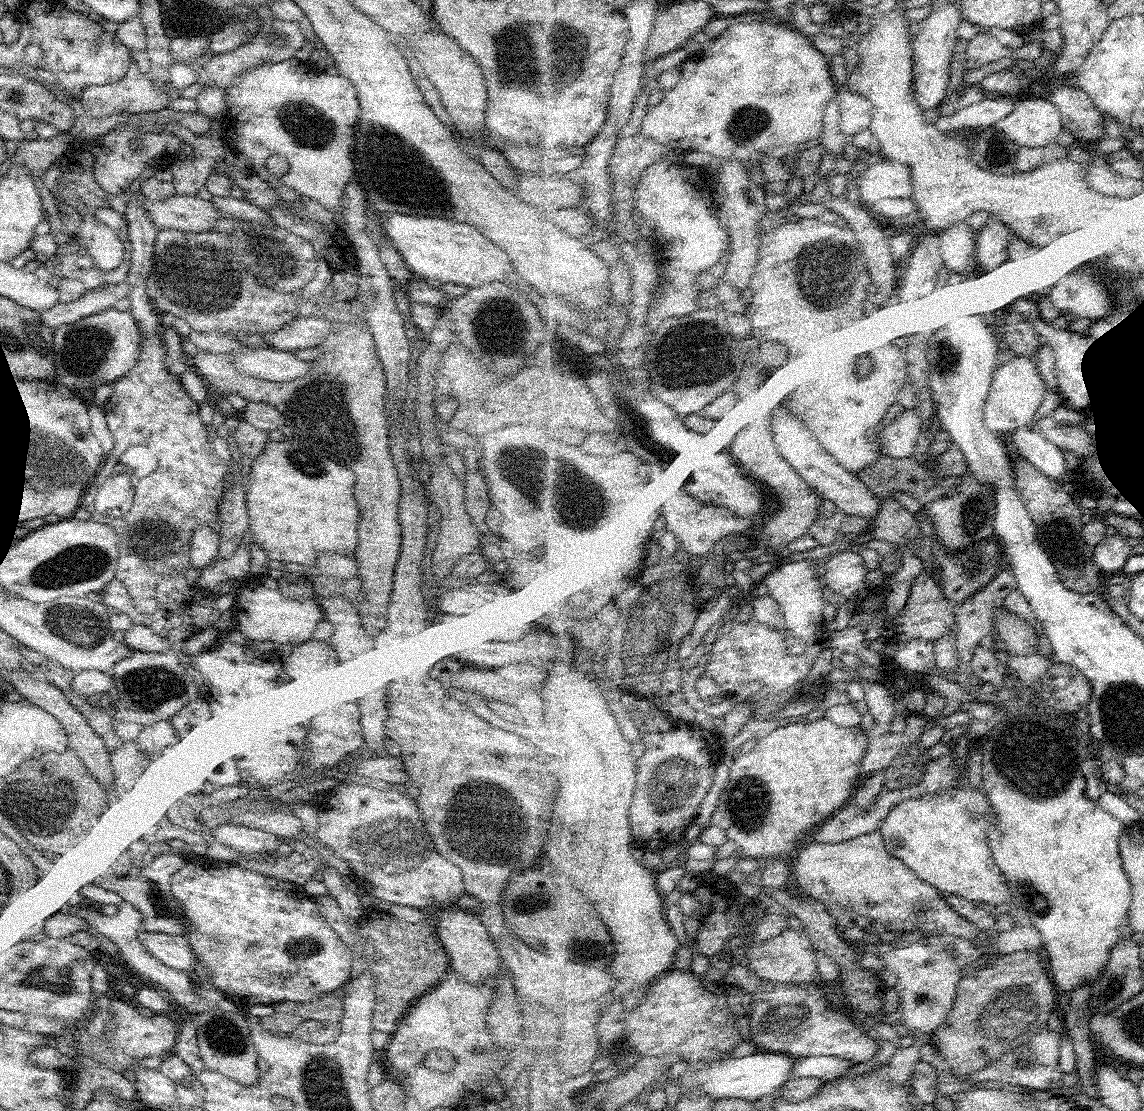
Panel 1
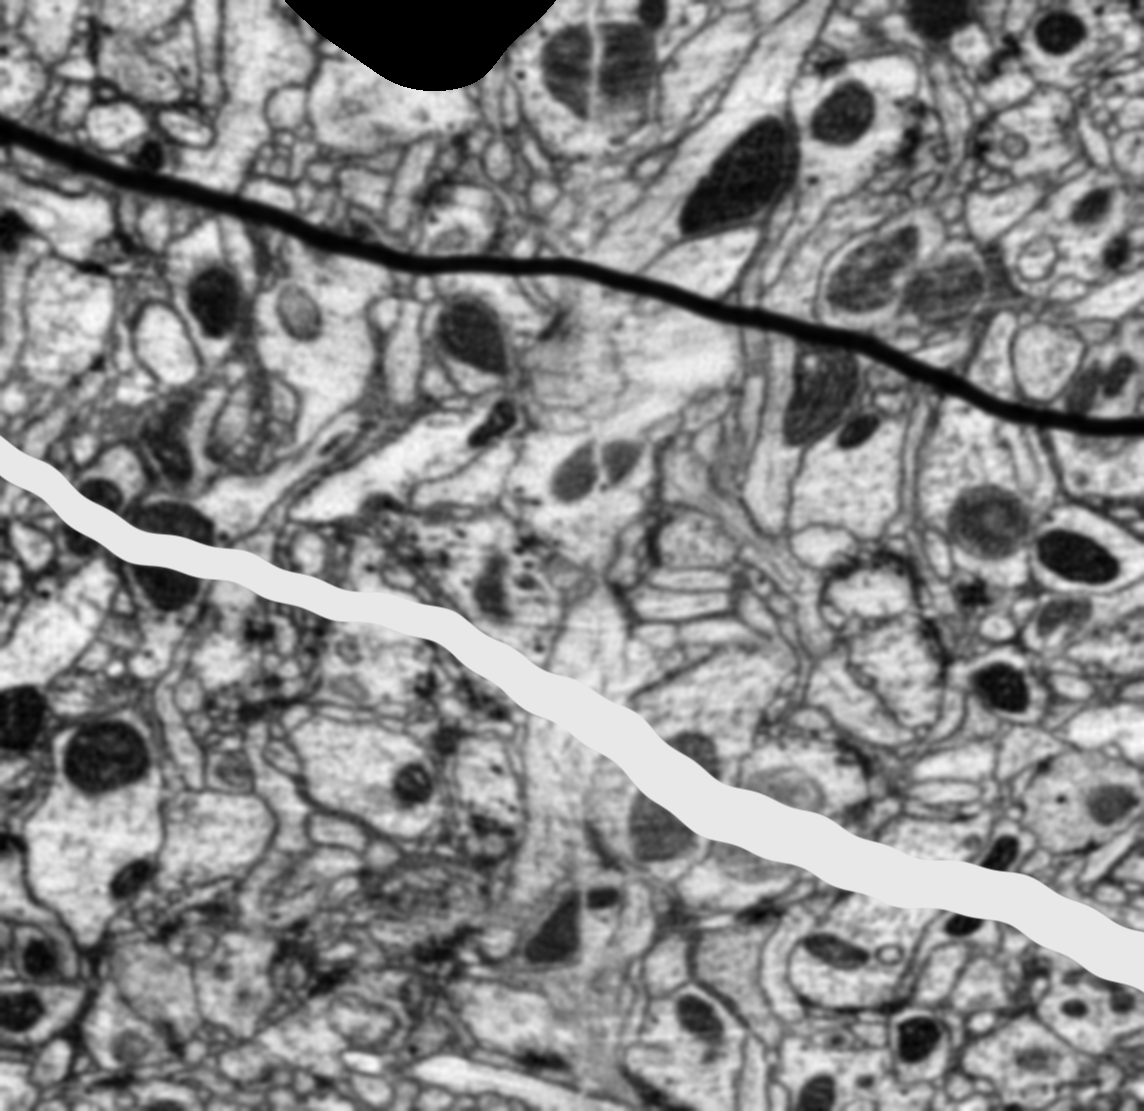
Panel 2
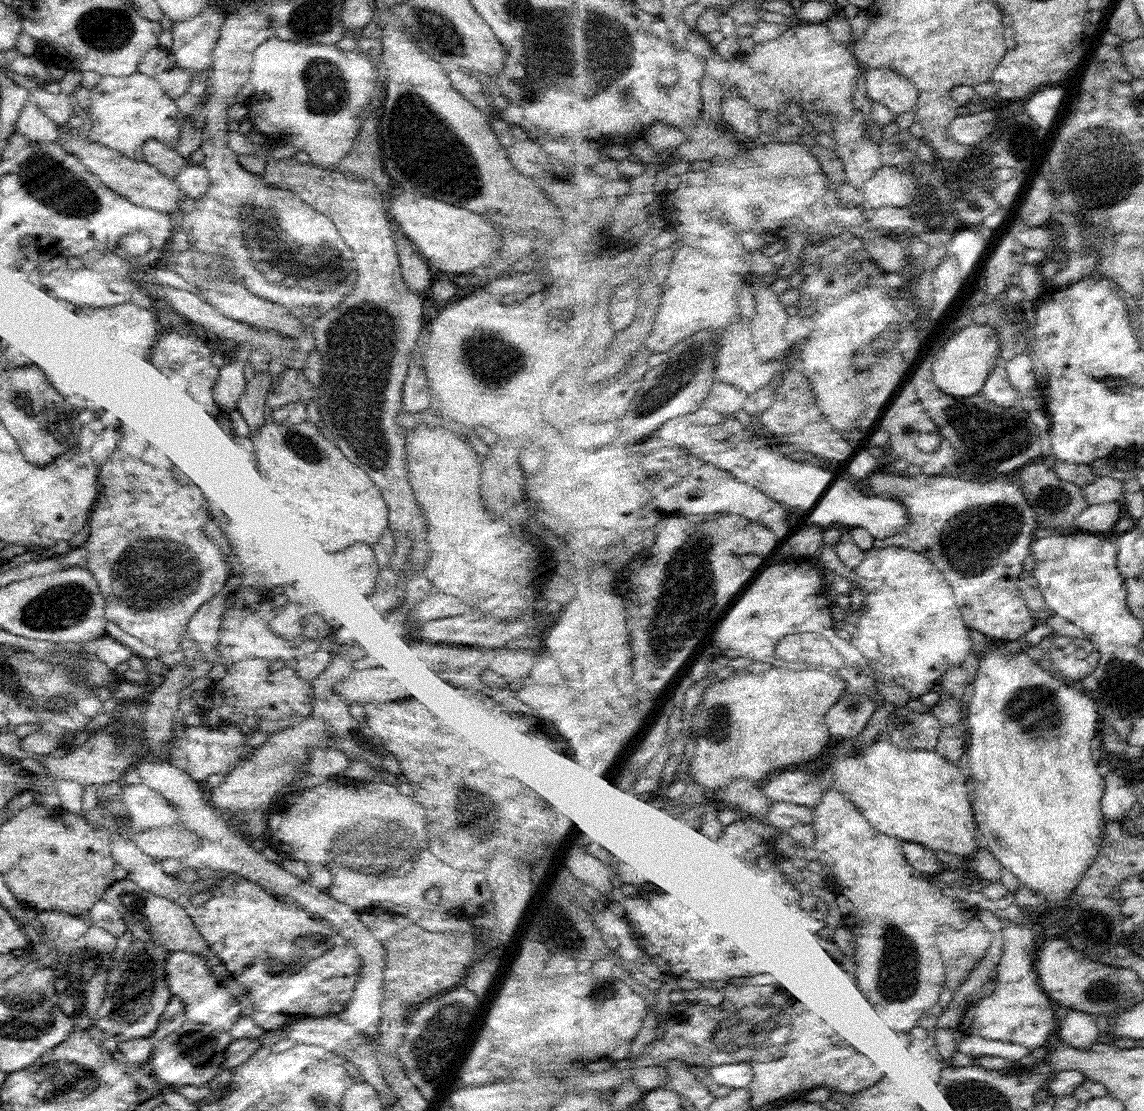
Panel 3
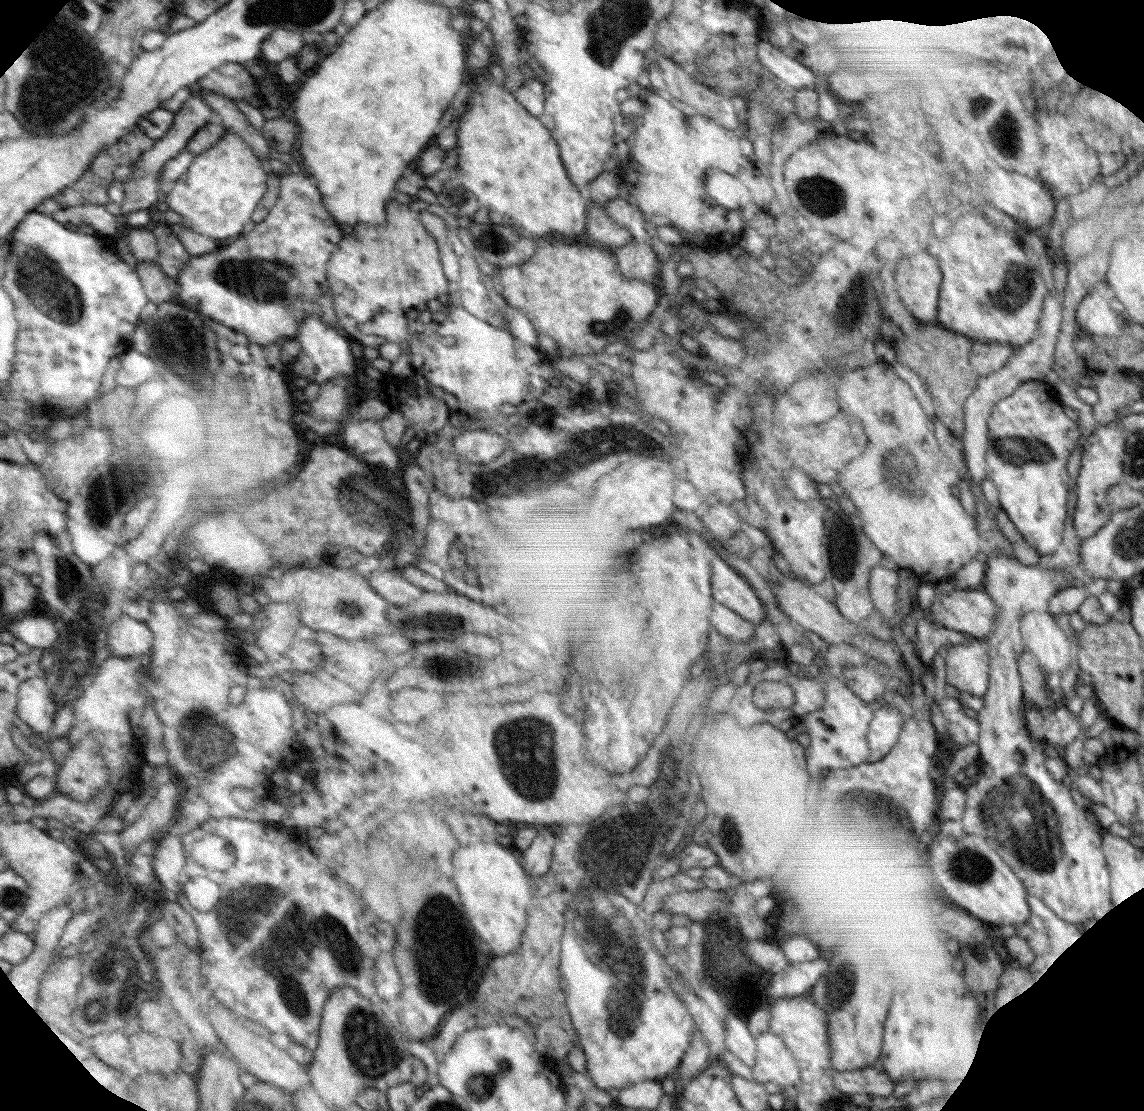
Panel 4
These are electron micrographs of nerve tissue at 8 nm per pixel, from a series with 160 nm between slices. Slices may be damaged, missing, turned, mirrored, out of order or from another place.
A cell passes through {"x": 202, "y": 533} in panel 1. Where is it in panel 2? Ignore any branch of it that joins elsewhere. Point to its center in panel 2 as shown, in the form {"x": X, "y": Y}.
{"x": 936, "y": 546}

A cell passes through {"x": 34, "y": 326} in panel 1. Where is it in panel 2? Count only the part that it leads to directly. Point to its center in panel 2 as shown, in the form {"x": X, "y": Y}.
{"x": 1113, "y": 376}

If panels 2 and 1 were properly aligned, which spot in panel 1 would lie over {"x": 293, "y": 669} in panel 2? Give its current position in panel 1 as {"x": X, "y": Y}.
{"x": 850, "y": 668}

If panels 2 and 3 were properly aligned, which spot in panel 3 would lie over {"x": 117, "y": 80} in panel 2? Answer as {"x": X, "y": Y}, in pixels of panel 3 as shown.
{"x": 1061, "y": 78}

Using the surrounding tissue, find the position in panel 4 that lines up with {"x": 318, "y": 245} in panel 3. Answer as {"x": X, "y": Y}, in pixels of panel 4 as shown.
{"x": 587, "y": 956}

